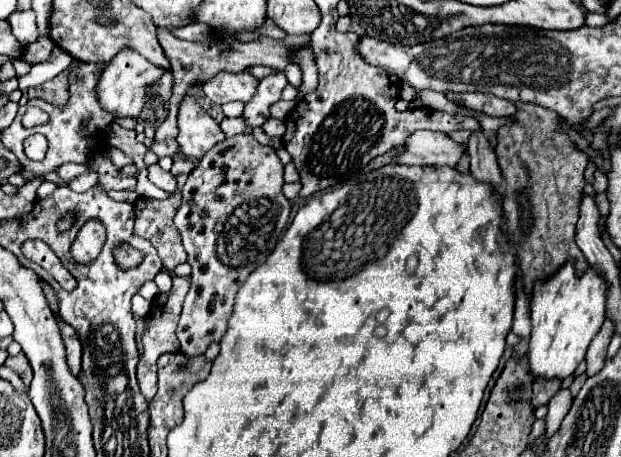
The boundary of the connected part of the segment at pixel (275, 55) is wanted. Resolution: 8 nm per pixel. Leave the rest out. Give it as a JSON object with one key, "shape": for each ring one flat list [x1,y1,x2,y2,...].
{"shape":[[158,29,158,41,160,41,160,45,166,53,166,59,170,61,170,67,172,67,174,75,176,75,174,89,172,89,174,95,170,99,170,115,156,129,156,135,154,135,154,141,166,141,166,139,176,139,178,137,178,103,182,101,182,97,184,97,184,93,188,91,190,85,204,83,210,77,214,77,218,71,224,71,224,69,232,71,232,73,242,71,242,69,252,67,252,65,266,65,266,67,272,67,272,69,284,69,286,65,290,65,290,55,288,53,294,53,294,49,306,49,306,45,310,45,310,35,306,35,306,37,290,37,288,35,282,41,260,35,258,39,248,41,248,43,222,45,222,43,216,43,214,39,204,41,204,43,190,43,190,41,176,39,166,29]]}

